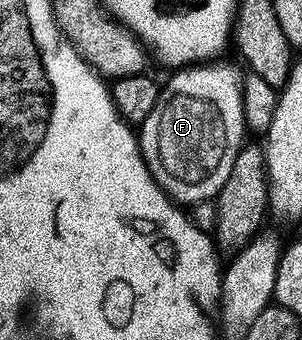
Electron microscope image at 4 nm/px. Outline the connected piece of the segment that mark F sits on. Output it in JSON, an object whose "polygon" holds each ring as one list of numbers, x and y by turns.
{"polygon":[[223,61,205,62,175,70,170,75,172,77,167,83,161,86,159,103,155,105,154,110,150,111,150,115,148,115,138,127,137,141,144,162,146,162,152,176,155,177,156,182,158,182,160,189,163,190,172,201,175,201,176,204,182,207,189,207,188,205,206,200,209,202,216,197,218,191,222,189,222,184,226,183,226,180,229,179,231,168,234,167,234,160,237,158,238,154,240,154,240,150,243,149,246,139,244,138,244,133,246,134,247,121,244,113,242,76,240,77,239,71,234,66,222,62]]}

